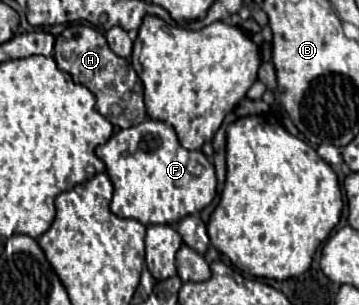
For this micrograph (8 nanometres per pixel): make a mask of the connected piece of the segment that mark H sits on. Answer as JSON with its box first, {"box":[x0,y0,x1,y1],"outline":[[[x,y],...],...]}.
{"box":[53,25,147,127],"outline":[[[69,25],[61,35],[55,37],[53,57],[59,69],[67,71],[75,83],[85,85],[97,97],[97,111],[107,117],[115,127],[139,125],[147,119],[143,103],[143,83],[133,71],[131,63],[123,57],[117,57],[101,31],[89,25]]]}

